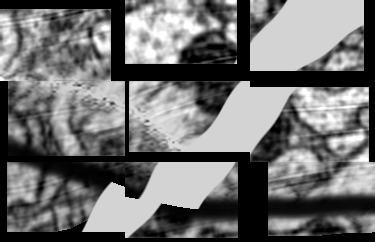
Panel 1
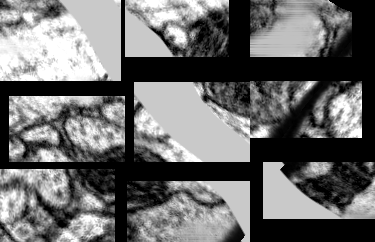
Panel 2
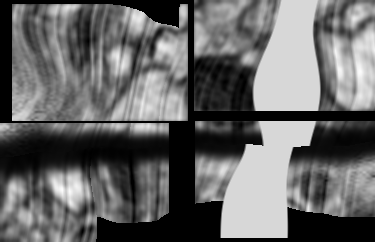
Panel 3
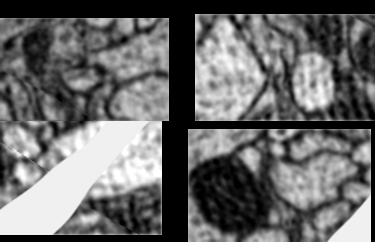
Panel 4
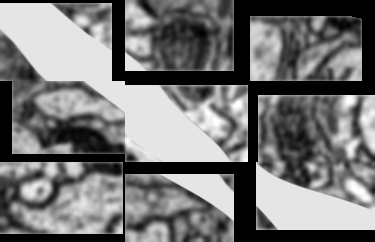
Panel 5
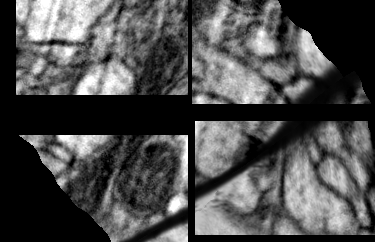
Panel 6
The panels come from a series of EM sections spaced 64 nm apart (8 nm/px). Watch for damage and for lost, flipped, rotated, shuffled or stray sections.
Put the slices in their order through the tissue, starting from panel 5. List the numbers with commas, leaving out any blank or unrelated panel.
5, 4, 6, 3, 1, 2

